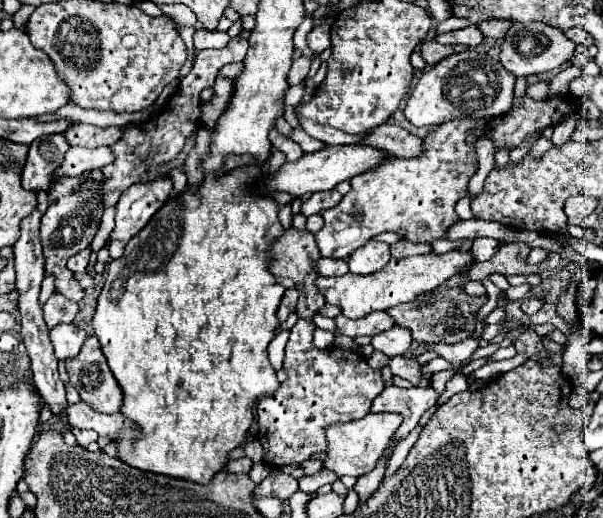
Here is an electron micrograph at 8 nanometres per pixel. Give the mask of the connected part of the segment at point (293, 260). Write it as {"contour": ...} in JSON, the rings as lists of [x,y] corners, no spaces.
{"contour":[[[287,229],[283,233],[283,237],[279,237],[273,243],[273,255],[271,255],[271,263],[269,263],[269,271],[275,277],[289,277],[295,281],[295,287],[299,291],[299,303],[297,303],[297,313],[301,319],[313,319],[313,315],[325,305],[325,297],[319,293],[319,289],[315,287],[315,279],[317,279],[317,261],[321,259],[315,235],[309,231],[297,231],[297,229]]]}

